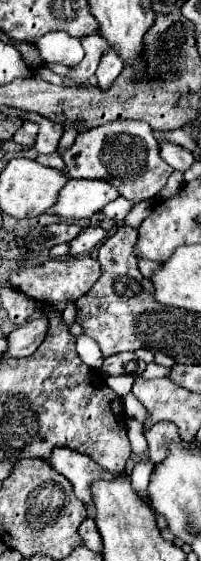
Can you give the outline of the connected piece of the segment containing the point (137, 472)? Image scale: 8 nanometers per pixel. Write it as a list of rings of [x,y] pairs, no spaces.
[[[138,463],[130,475],[132,487],[142,496],[149,506],[150,498],[148,498],[147,488],[153,469],[154,465],[152,463]]]

